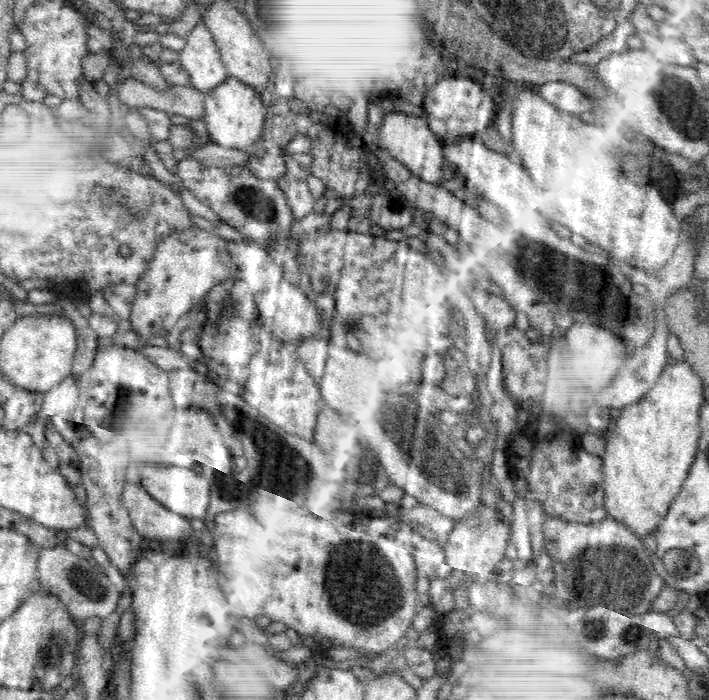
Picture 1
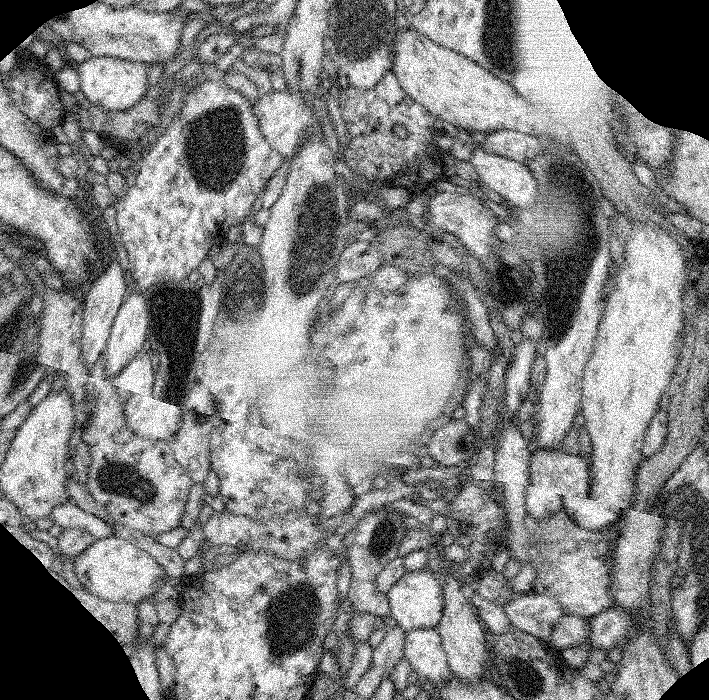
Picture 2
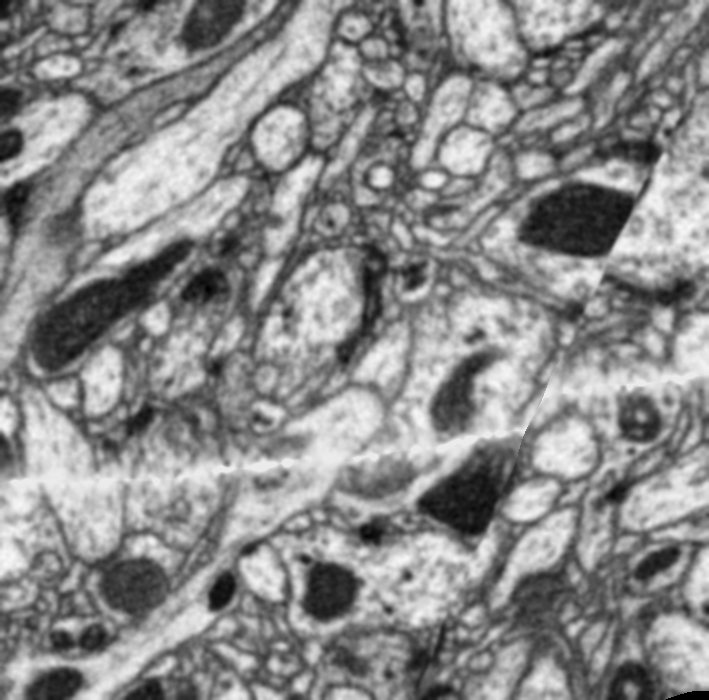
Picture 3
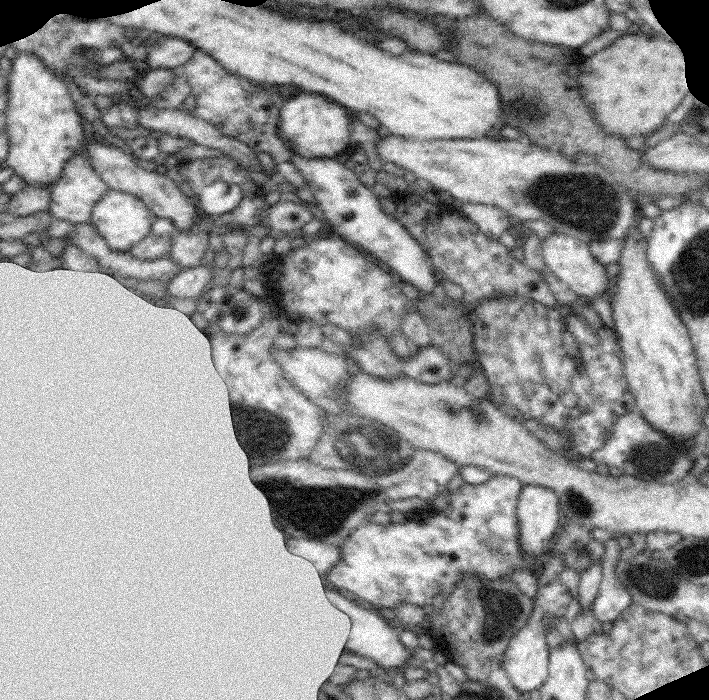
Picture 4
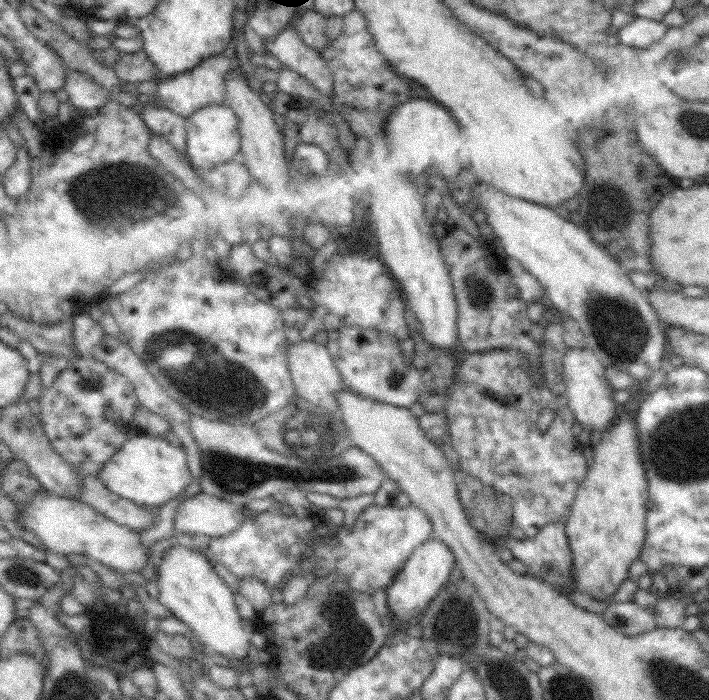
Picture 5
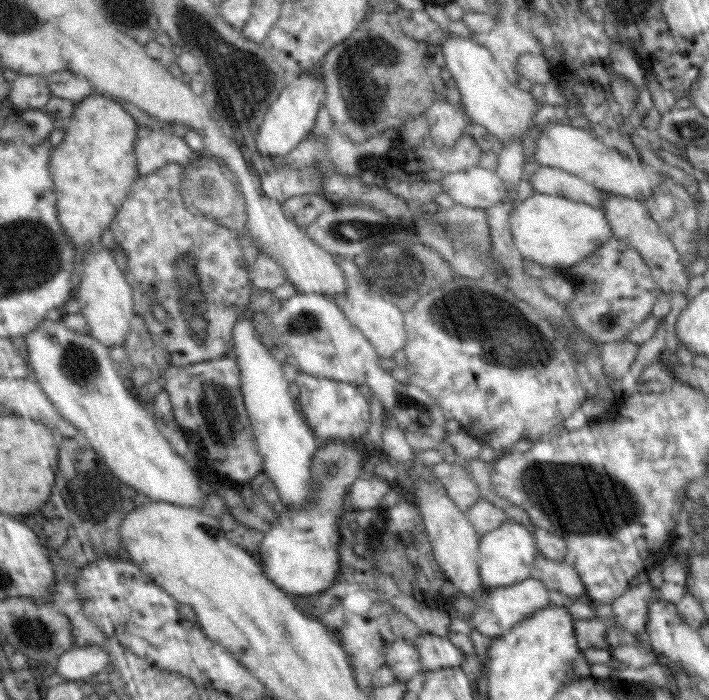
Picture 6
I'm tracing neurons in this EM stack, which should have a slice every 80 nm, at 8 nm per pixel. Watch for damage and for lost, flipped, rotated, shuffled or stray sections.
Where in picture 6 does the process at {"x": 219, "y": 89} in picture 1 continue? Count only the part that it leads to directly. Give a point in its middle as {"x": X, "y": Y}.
{"x": 507, "y": 556}

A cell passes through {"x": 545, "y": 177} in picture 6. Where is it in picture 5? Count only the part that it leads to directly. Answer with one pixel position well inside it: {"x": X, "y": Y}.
{"x": 131, "y": 516}

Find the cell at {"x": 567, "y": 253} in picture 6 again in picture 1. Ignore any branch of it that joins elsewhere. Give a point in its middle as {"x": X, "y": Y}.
{"x": 194, "y": 446}

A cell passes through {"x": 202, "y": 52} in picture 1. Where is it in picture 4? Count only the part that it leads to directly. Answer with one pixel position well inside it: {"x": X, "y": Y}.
{"x": 78, "y": 190}

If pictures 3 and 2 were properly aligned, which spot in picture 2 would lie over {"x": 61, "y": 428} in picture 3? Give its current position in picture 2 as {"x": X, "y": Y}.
{"x": 482, "y": 116}

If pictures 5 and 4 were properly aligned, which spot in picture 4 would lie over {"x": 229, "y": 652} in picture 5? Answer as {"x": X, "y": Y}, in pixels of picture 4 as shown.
{"x": 408, "y": 669}

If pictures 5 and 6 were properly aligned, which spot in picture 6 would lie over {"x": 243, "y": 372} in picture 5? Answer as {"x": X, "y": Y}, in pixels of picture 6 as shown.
{"x": 454, "y": 331}

